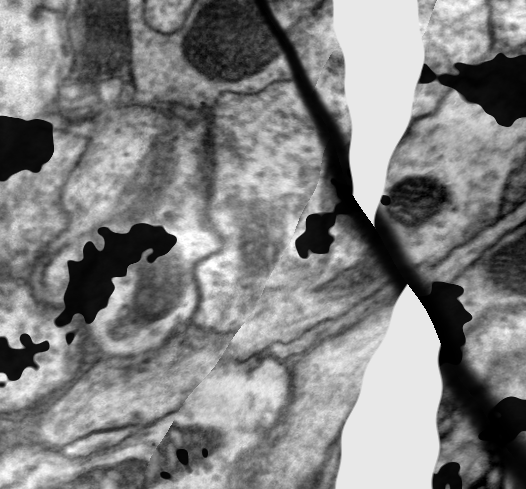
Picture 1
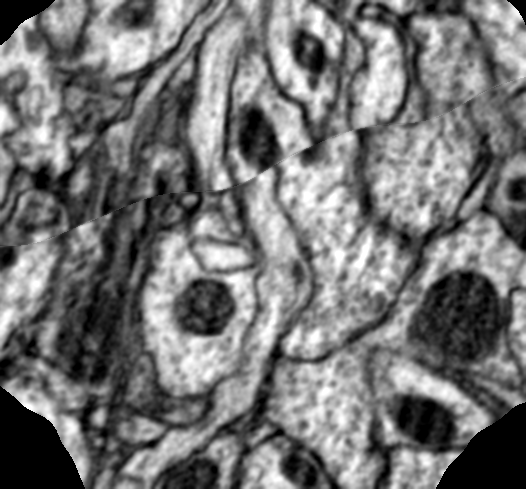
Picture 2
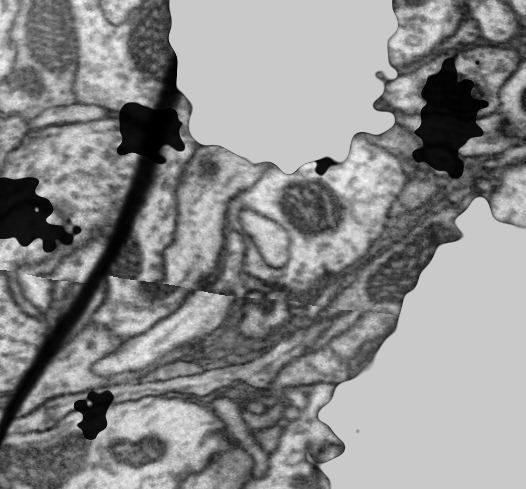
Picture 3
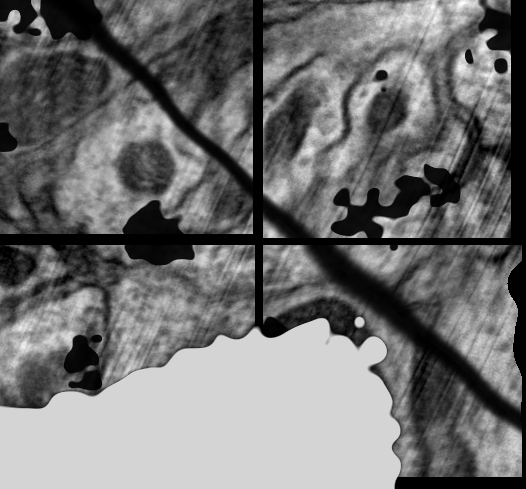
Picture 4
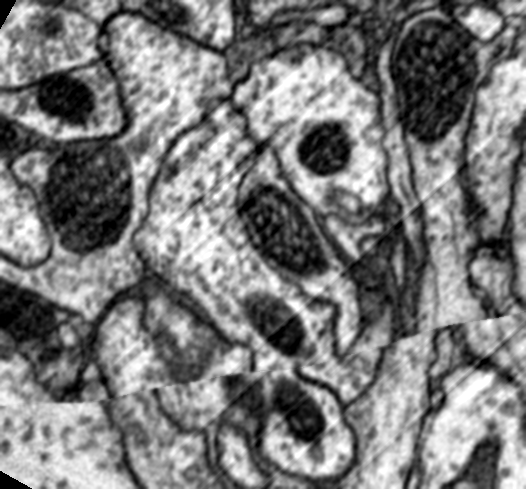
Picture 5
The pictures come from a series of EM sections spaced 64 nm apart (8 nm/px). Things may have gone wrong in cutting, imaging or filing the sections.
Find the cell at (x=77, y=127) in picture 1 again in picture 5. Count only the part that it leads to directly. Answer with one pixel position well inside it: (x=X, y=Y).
(x=92, y=372)

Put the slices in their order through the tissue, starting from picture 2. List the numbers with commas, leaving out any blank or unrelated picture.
2, 3, 4, 5, 1

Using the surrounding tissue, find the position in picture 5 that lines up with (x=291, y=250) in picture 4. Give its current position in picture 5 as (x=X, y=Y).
(x=188, y=225)

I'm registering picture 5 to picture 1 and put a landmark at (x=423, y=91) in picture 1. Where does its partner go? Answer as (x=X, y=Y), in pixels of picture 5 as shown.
(x=223, y=123)

